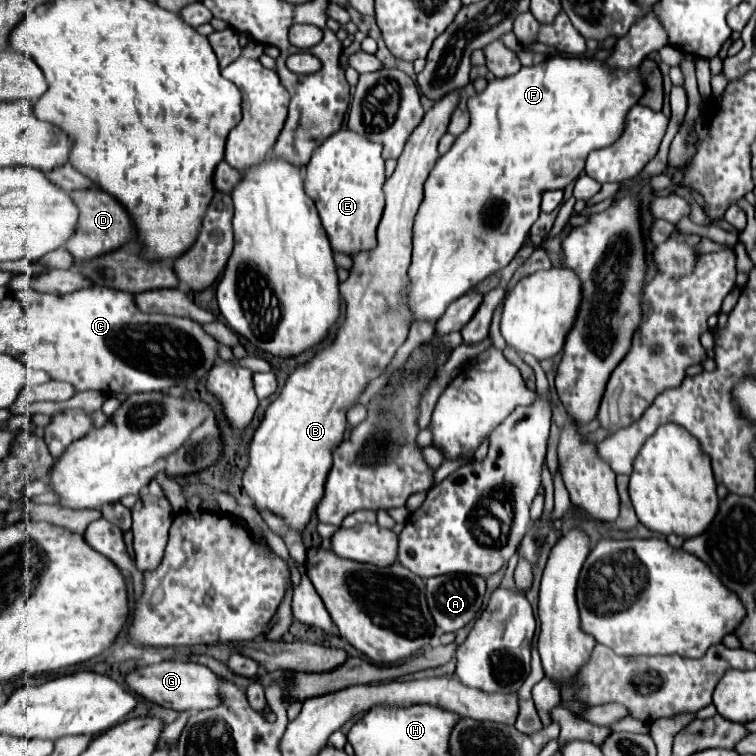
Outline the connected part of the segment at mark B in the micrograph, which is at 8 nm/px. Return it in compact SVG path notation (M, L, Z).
M456 91L444 95L444 99L438 99L434 107L424 115L420 125L408 137L394 175L386 179L384 183L384 191L398 193L398 195L394 197L394 201L390 199L386 203L386 209L390 209L390 213L384 213L382 217L382 223L378 229L378 235L380 235L378 245L372 251L354 255L352 257L354 269L350 277L344 283L340 283L340 295L344 297L344 303L346 303L346 319L338 327L334 345L330 345L324 351L318 351L312 363L296 369L286 379L282 393L266 409L266 415L250 443L250 463L242 479L248 497L254 501L258 509L270 509L282 515L286 523L298 531L302 531L304 525L310 521L310 515L314 513L316 505L320 503L324 495L324 483L332 467L332 451L340 445L346 431L346 411L352 405L356 405L366 385L384 373L384 369L390 365L392 357L396 355L398 347L408 337L408 311L404 311L404 295L408 289L408 267L412 259L412 225L414 225L416 211L422 203L424 181L428 179L428 173L432 171L438 159L438 141L446 133L448 119L452 117L452 111L456 111L458 103L460 103L460 95Z

